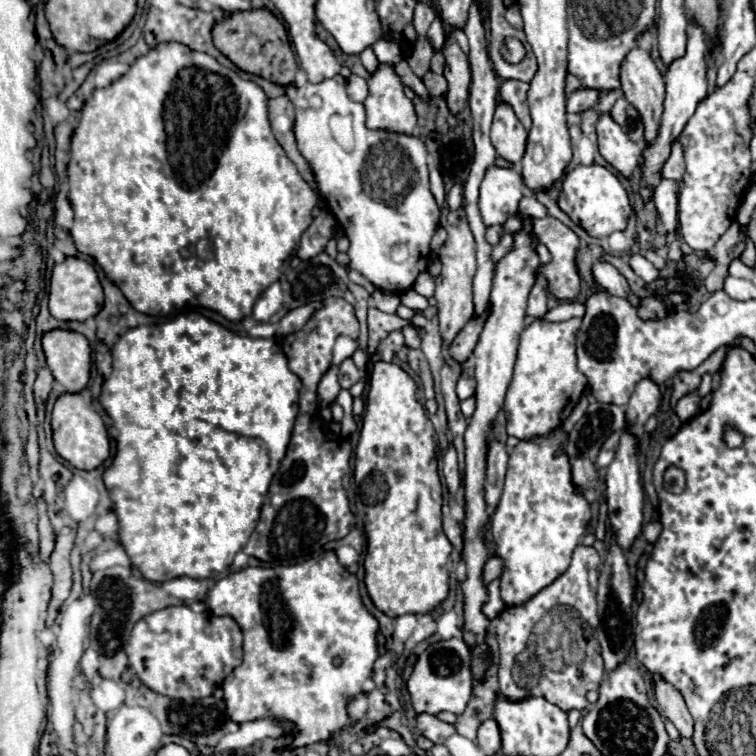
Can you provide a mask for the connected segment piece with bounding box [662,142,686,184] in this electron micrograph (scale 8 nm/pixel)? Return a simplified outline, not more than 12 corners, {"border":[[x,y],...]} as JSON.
{"border":[[678,142],[664,164],[662,176],[682,182],[684,156]]}

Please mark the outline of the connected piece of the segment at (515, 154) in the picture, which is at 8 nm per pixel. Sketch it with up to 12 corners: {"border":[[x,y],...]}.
{"border":[[498,104],[490,140],[498,156],[520,164],[528,134],[508,104]]}

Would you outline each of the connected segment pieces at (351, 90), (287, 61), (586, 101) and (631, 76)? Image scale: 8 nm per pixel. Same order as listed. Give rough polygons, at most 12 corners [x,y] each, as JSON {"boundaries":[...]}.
{"boundaries":[[[356,74],[348,78],[348,96],[354,102],[364,102],[368,82]],[[268,8],[216,20],[216,48],[240,70],[292,84],[298,68]],[[580,88],[568,96],[568,112],[582,112],[598,102],[598,90]],[[642,46],[620,66],[624,98],[654,140],[664,76]]]}

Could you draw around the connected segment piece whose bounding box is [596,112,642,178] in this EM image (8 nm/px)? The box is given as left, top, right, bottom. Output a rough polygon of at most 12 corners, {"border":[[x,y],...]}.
{"border":[[608,112],[598,116],[600,154],[628,178],[640,146]]}

